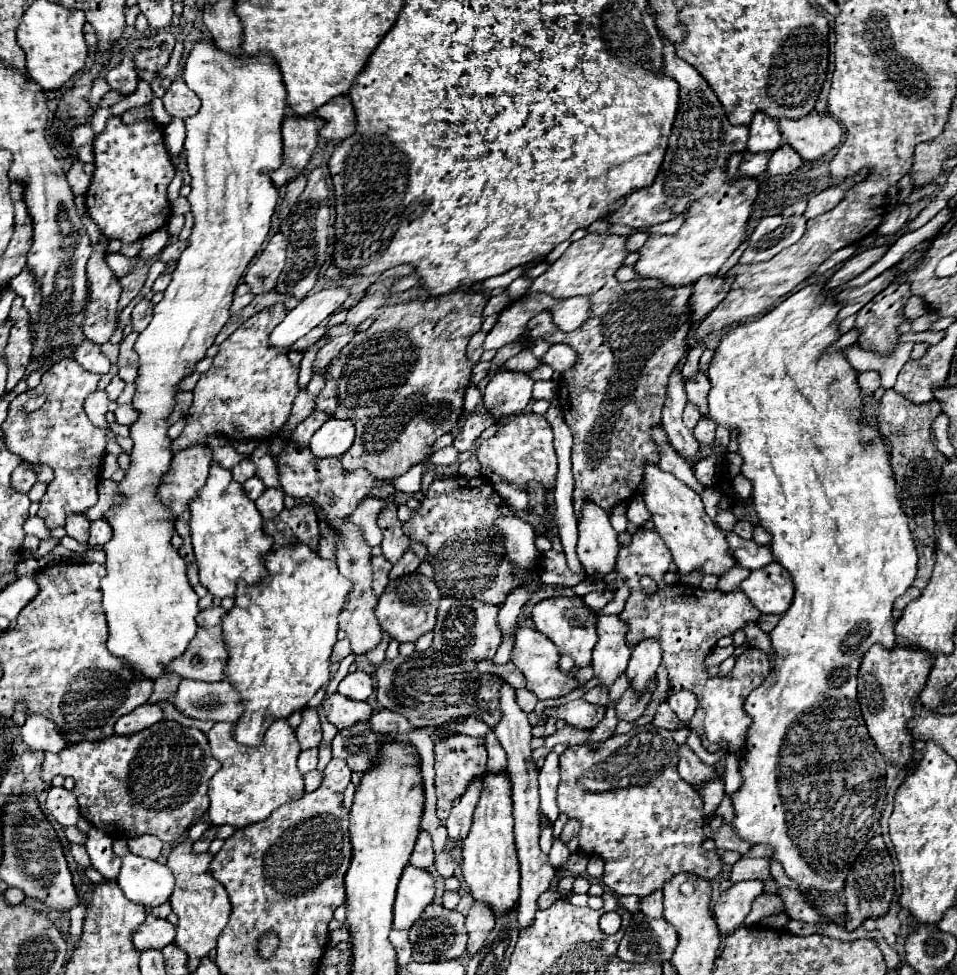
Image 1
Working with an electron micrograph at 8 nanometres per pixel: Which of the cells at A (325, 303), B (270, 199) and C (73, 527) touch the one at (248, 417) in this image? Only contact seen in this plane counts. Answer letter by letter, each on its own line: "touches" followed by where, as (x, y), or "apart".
A: touches (270, 333)
B: touches (170, 447)
C: apart

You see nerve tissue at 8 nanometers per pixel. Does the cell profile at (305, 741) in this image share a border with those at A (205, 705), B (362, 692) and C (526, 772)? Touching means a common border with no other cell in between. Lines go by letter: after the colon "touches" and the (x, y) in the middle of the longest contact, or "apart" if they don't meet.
A: apart
B: apart
C: apart

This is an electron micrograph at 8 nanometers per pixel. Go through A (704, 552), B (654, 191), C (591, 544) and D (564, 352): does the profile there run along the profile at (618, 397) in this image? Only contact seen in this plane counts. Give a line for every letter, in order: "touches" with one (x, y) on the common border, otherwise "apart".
A: touches (643, 467)
B: touches (664, 285)
C: touches (594, 502)
D: touches (574, 352)

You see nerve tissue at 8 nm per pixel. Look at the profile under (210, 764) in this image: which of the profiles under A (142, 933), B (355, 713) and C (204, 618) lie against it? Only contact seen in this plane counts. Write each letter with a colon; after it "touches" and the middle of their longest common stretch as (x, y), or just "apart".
A: apart
B: apart
C: apart

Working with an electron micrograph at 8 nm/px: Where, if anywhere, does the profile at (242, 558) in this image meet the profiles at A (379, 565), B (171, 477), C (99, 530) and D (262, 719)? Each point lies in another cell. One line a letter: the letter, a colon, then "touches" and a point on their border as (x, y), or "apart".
A: apart
B: touches (202, 487)
C: apart
D: touches (259, 582)

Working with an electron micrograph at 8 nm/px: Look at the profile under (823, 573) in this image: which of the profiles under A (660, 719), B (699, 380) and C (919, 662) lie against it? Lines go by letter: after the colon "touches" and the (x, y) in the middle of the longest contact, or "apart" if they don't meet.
A: apart
B: touches (708, 393)
C: touches (859, 702)

